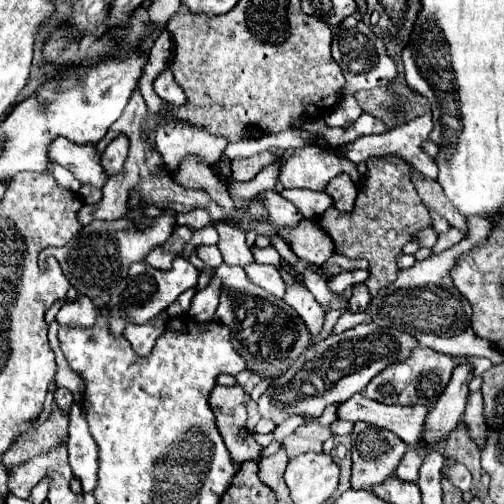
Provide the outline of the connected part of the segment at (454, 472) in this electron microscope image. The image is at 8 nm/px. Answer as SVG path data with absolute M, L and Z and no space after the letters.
M462 464L450 466L450 468L448 468L448 476L450 476L450 482L452 482L456 488L460 488L462 492L470 490L472 476L470 476L470 472L466 470L466 466L462 466Z

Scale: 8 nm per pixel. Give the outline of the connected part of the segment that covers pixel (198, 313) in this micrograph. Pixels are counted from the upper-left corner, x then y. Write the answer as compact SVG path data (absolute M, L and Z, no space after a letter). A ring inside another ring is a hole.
M212 282L212 284L208 284L208 288L200 290L192 298L188 314L192 318L196 318L198 322L210 322L216 312L216 306L218 306L218 282Z

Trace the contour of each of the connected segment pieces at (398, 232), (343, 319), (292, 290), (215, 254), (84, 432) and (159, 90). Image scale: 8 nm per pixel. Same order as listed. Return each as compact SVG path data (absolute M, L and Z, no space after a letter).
M368 160L368 172L362 178L358 198L352 212L340 212L328 208L320 220L322 230L332 238L336 254L342 254L350 260L368 260L368 278L366 284L370 296L374 298L378 290L386 288L398 276L396 258L402 254L402 246L416 236L420 230L432 226L428 208L420 202L416 188L410 178L410 168L404 160Z
M346 311L338 319L331 334L340 334L340 332L344 332L344 330L353 328L358 324L366 322L366 318L368 318L368 312L350 314L348 311Z
M294 284L288 286L284 300L298 312L298 316L304 320L304 324L308 326L310 334L314 338L318 338L322 334L324 328L324 310L318 306L318 302L314 300L314 296L310 294L310 290L304 284Z
M198 246L196 256L210 268L218 268L222 264L222 254L218 252L216 246Z
M72 404L72 410L68 412L70 426L68 426L68 460L72 466L74 476L82 484L82 494L88 494L96 488L96 472L98 472L98 448L94 444L94 438L88 432L86 416L80 408L80 404Z
M162 70L153 83L154 91L162 100L170 102L172 106L182 106L186 102L186 96L182 96L182 90L178 88L174 76L170 70Z

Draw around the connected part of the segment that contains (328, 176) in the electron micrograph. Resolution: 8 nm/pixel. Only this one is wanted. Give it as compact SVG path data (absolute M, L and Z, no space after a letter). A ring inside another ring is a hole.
M306 146L292 152L286 164L280 170L280 182L284 188L308 188L308 190L326 190L326 184L338 176L348 174L360 184L360 174L350 160L342 160L338 156L330 156L322 148Z

